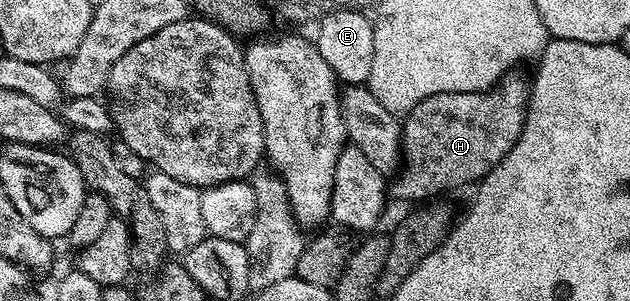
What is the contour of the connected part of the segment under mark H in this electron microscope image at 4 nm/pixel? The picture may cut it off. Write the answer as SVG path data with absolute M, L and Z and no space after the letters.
M510 74L505 76L495 88L491 88L487 92L444 92L443 94L431 94L431 98L423 98L423 102L416 104L404 117L401 125L401 155L403 157L403 163L396 173L395 179L397 179L397 181L395 181L394 184L392 181L392 195L394 192L401 200L425 200L423 202L429 202L434 198L444 197L441 195L443 195L444 192L451 191L452 188L461 188L464 184L473 186L484 180L485 175L513 149L525 125L525 111L529 109L529 90L531 84L526 77L524 80L523 77L517 75L518 74Z

